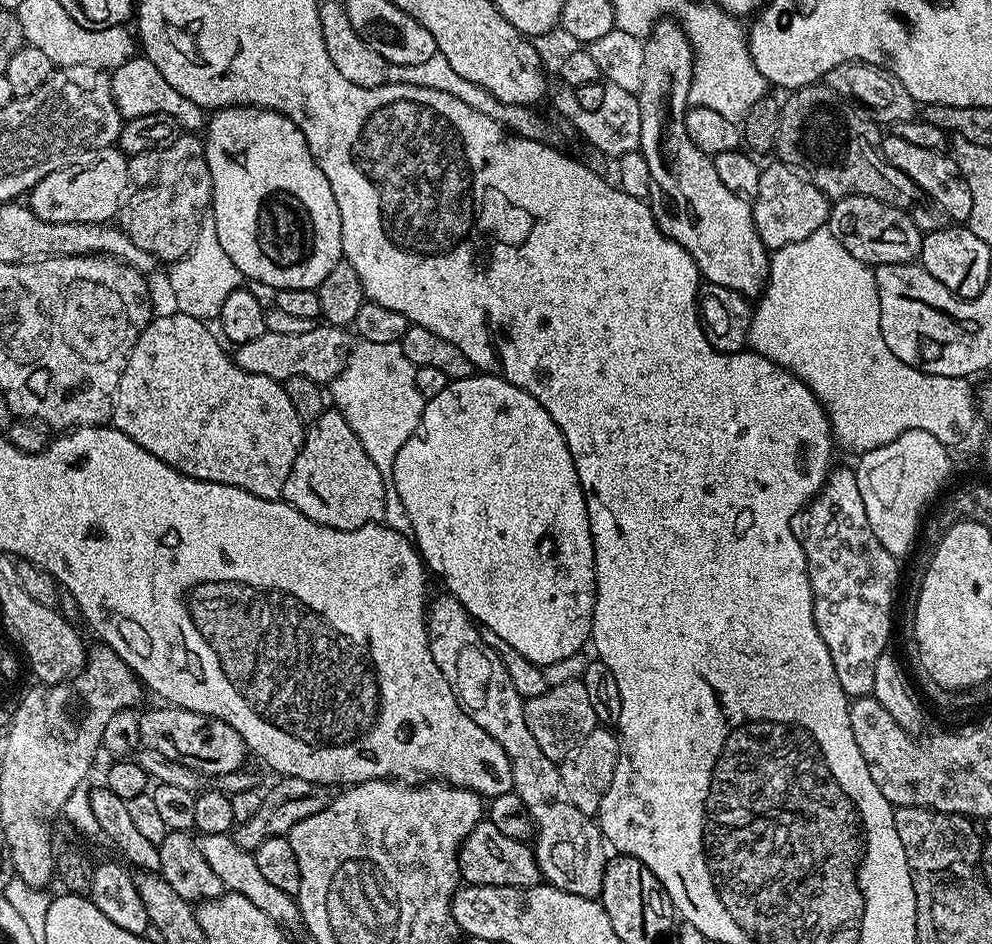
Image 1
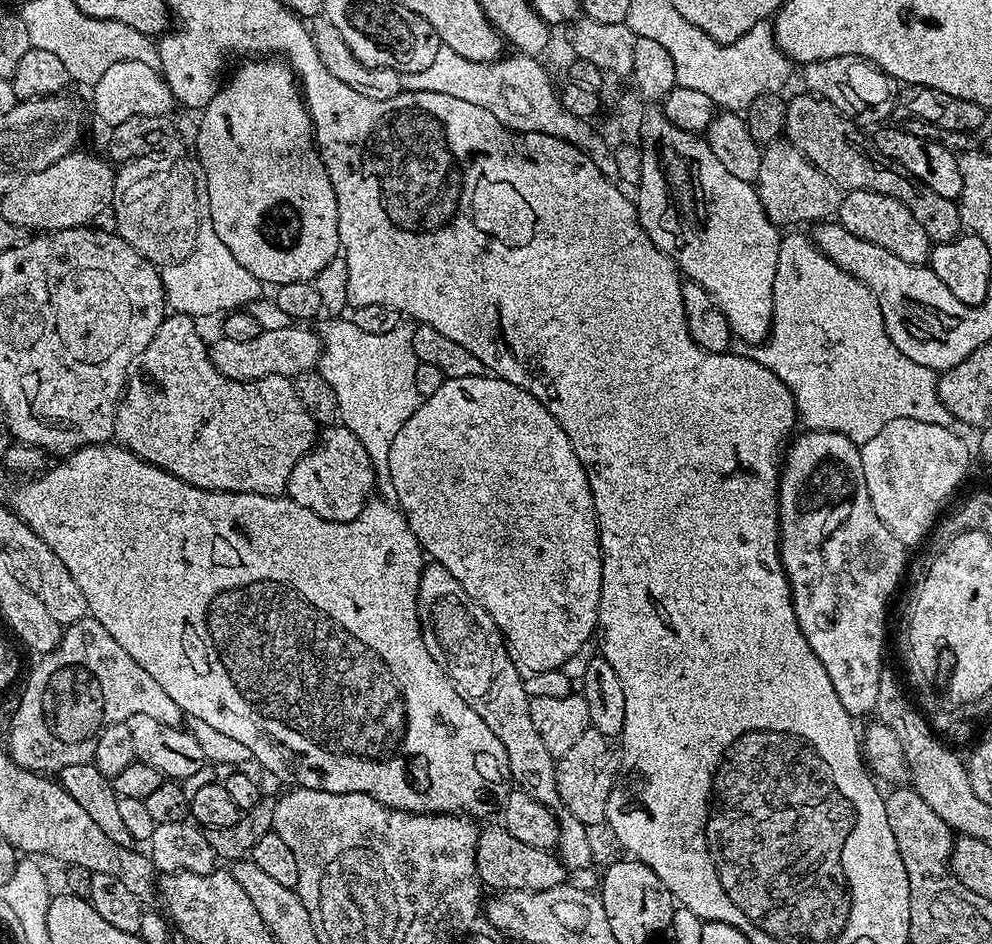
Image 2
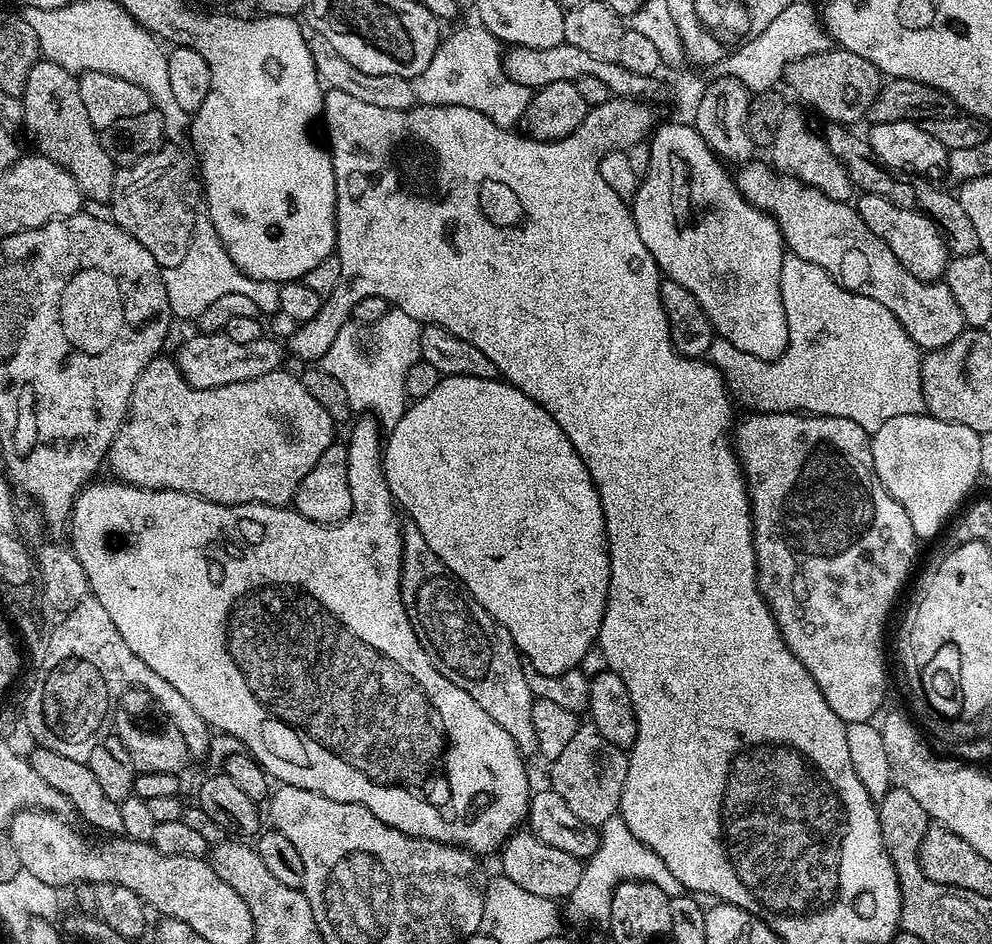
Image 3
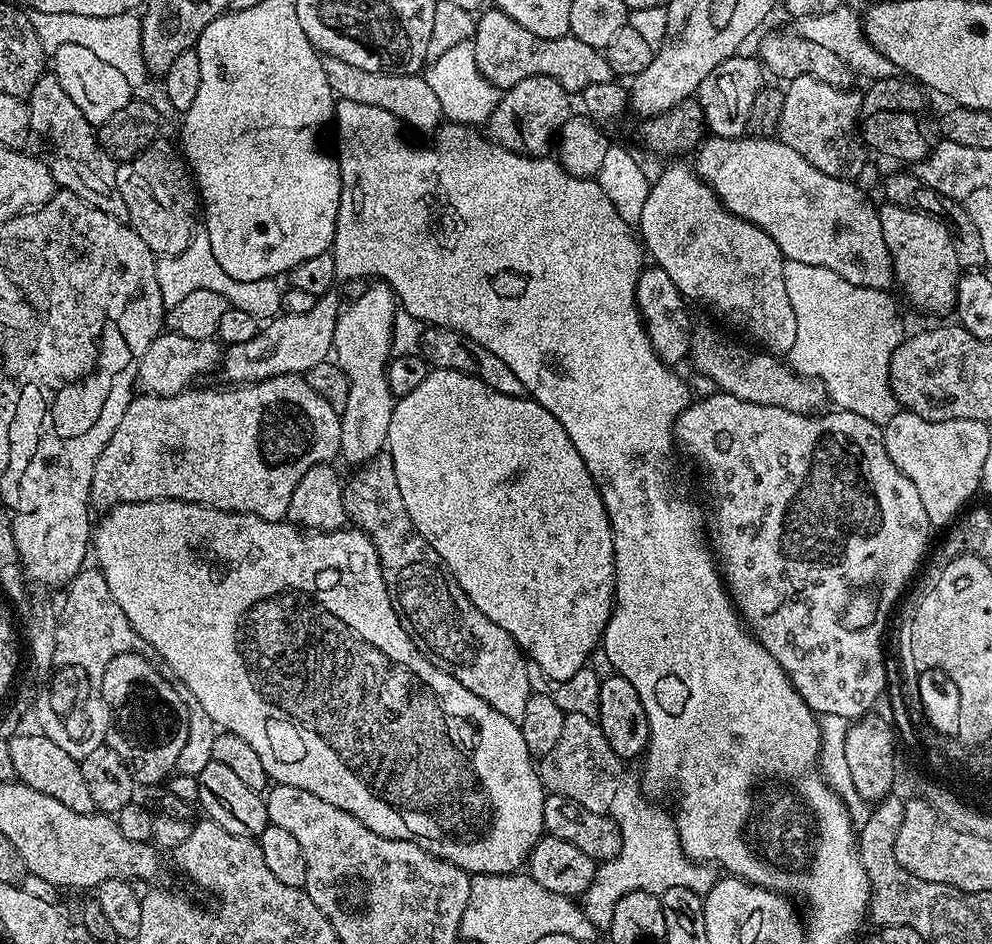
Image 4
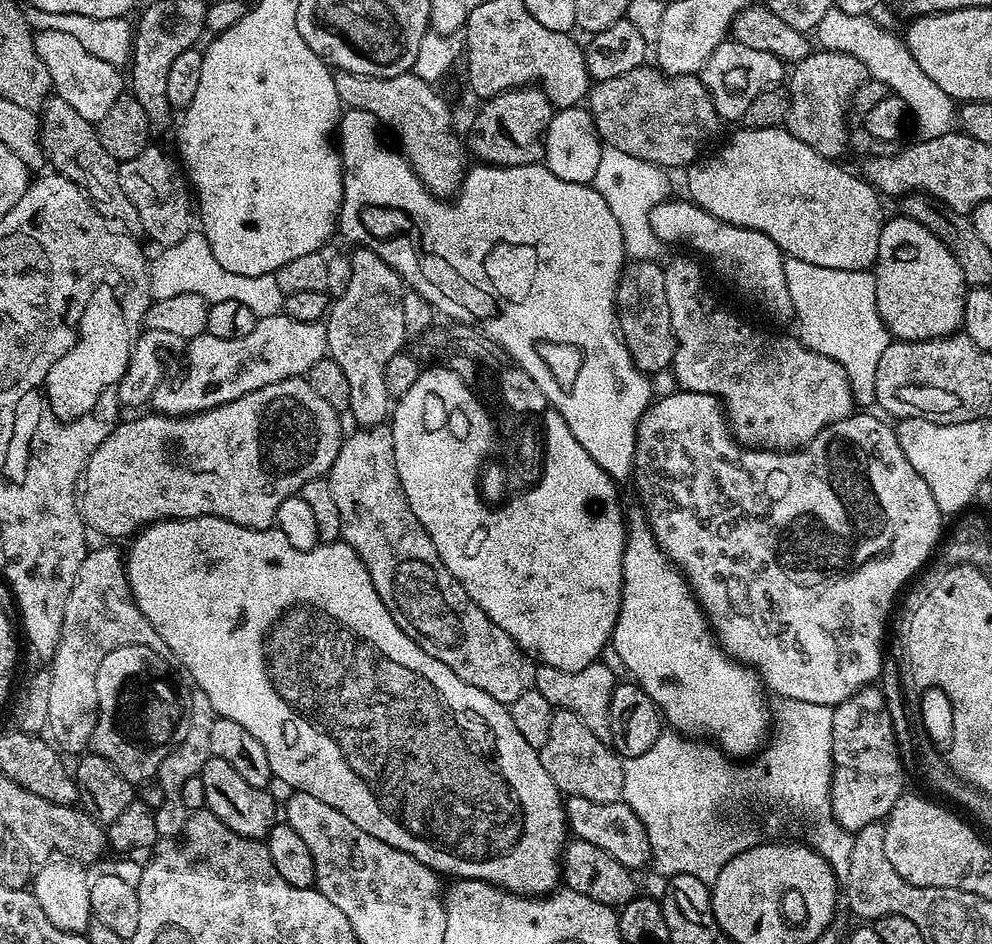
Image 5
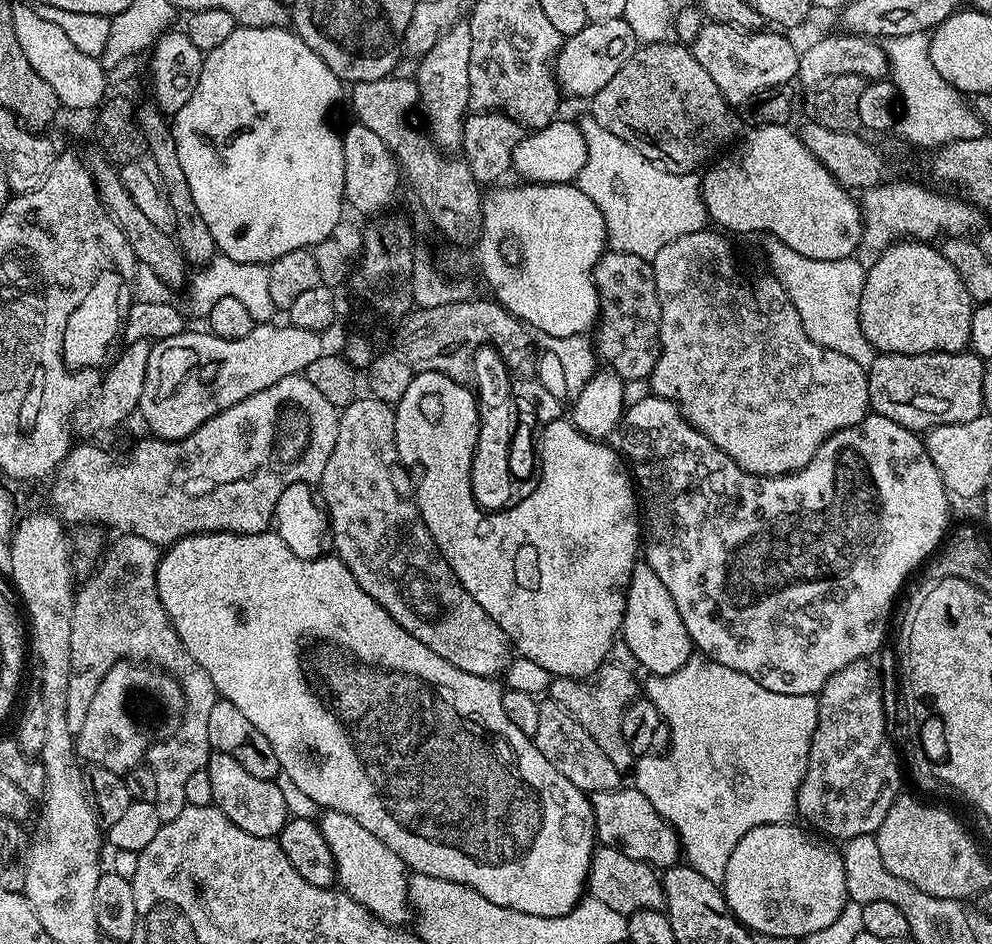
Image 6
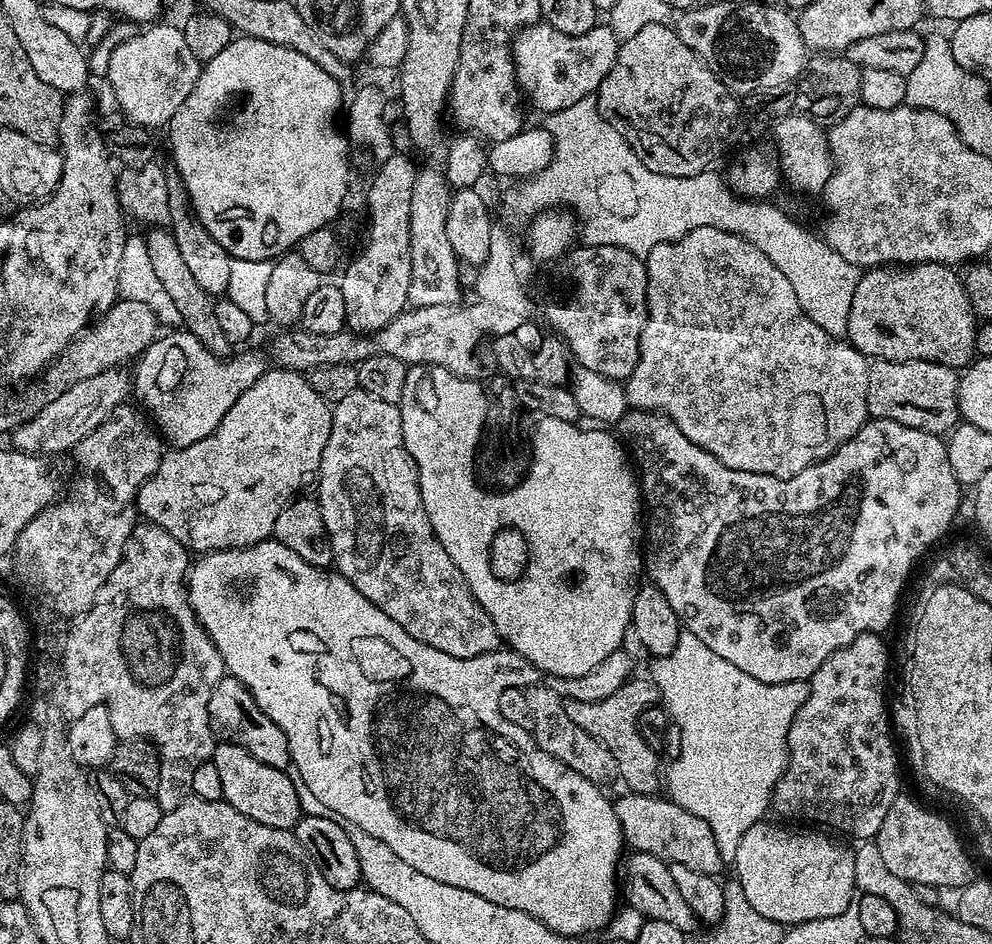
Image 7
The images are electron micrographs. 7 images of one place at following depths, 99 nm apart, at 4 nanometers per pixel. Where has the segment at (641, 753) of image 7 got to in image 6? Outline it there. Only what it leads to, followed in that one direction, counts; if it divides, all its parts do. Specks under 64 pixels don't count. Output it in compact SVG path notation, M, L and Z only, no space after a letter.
M612 663L601 664L591 682L571 676L555 677L550 689L550 699L567 710L580 723L582 730L586 730L586 734L590 734L590 738L598 742L598 747L606 753L606 758L610 758L610 762L614 762L614 766L618 766L621 774L628 774L634 768L634 753L629 750L622 738L622 714L632 701L637 699L638 680L636 684L630 669Z

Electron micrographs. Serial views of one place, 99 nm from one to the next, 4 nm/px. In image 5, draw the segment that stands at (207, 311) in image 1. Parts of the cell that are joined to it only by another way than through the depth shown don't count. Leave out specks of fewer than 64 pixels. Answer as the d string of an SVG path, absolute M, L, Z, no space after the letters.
M189 231L182 242L172 248L160 248L157 256L151 257L148 273L150 274L150 290L153 300L174 298L174 294L198 294L209 304L218 302L242 302L254 314L261 316L278 316L284 310L284 292L278 290L275 275L271 276L243 276L230 274L230 270L222 270L218 258L210 250L210 242L203 231Z

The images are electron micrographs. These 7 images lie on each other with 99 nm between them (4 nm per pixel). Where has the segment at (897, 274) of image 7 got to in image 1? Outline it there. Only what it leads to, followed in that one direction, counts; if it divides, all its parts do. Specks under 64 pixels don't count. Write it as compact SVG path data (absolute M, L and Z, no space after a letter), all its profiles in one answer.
M844 196L828 209L827 228L863 264L911 264L919 257L922 234L901 208L865 196Z

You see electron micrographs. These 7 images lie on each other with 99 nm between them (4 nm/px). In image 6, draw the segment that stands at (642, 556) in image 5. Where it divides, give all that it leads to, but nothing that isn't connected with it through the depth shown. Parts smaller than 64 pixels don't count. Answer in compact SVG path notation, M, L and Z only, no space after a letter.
M637 562L630 578L624 607L622 644L623 640L632 651L633 658L645 668L645 673L653 676L674 674L674 670L687 662L694 652L692 639L682 622L682 614L678 614L678 606L674 606L674 598L670 598L670 590L662 586L658 574L654 574L654 570L643 562Z

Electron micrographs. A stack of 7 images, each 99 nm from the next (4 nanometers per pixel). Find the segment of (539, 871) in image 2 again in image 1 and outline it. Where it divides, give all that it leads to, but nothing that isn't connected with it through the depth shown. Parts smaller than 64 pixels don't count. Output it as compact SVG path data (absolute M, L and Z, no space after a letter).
M485 818L462 842L460 851L460 875L465 885L481 884L482 886L514 886L529 888L541 883L540 867L536 861L536 853L525 841L506 838Z

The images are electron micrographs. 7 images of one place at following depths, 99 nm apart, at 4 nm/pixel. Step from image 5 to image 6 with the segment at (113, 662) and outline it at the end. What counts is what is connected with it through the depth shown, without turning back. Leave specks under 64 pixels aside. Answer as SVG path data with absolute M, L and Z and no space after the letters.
M140 662L116 664L102 678L98 690L94 690L90 710L86 710L86 722L82 722L82 730L74 733L76 754L85 765L101 764L111 772L128 774L145 763L148 749L140 744L140 736L132 732L132 724L124 720L124 708L120 708L120 700L124 700L124 684L128 684L128 680L148 680L148 672L140 672Z

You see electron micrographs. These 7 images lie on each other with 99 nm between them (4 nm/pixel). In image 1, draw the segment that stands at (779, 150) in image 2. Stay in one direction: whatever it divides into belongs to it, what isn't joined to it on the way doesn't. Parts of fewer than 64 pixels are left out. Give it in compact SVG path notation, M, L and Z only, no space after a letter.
M765 163L761 167L758 194L752 204L754 226L758 230L761 242L769 250L781 248L790 242L802 242L802 238L810 238L814 230L827 225L830 207L829 197L814 187L811 179L805 178L795 167L787 163L775 163Z

